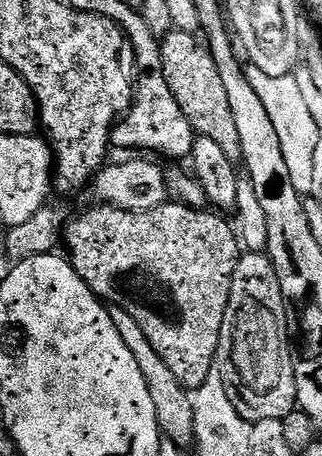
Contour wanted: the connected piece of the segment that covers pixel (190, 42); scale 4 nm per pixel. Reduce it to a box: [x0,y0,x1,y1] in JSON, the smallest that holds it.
[160,30,240,158]

